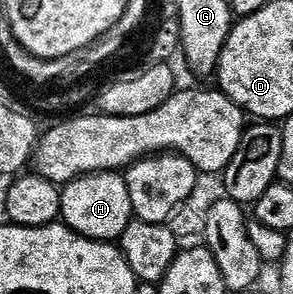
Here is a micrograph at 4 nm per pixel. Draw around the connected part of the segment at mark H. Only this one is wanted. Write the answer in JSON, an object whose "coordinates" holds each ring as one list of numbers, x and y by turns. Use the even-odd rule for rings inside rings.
{"coordinates":[[97,171,91,175,81,175,79,179,65,184,61,193,61,222,86,239,114,243,121,240,124,229,135,222,132,197,128,197,128,185,117,171]]}

